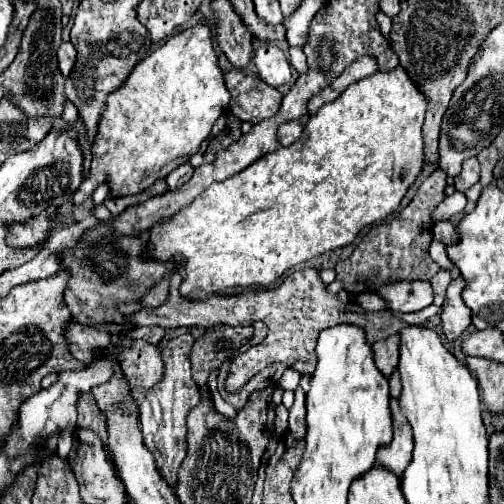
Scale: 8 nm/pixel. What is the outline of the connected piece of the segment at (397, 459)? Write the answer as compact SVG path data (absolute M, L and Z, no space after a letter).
M390 399L390 409L392 409L392 419L394 419L394 439L392 439L392 443L378 449L376 465L402 477L404 467L408 467L410 457L412 457L412 445L414 445L412 429L408 425L406 417L402 415L396 399Z

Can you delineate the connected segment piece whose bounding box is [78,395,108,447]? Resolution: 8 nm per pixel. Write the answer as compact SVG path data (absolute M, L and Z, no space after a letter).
M82 395L78 401L78 427L80 429L92 429L100 435L104 447L108 445L106 439L106 419L104 413L98 409L92 395Z

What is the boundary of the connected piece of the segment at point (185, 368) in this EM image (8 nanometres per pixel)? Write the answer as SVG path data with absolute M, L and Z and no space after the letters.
M184 333L180 337L174 337L166 343L162 349L164 359L164 377L162 381L150 389L140 403L140 425L144 435L144 445L152 451L156 459L156 467L160 475L168 481L172 489L176 489L176 475L180 469L180 463L184 461L188 443L186 443L186 415L192 407L200 403L198 385L194 383L190 375L190 349L194 345L192 335Z

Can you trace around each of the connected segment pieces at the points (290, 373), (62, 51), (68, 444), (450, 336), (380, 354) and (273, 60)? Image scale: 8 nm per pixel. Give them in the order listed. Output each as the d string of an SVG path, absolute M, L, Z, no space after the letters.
M287 369L278 382L278 387L283 391L296 391L299 387L301 374L293 369Z
M68 41L68 43L62 43L58 47L58 67L64 75L70 75L72 67L74 67L74 61L76 61L76 49L74 45Z
M64 431L60 434L58 438L58 443L56 447L56 454L66 460L72 448L72 433L69 431Z
M462 277L452 279L452 283L448 285L446 301L444 301L442 311L440 311L442 331L444 331L444 337L448 341L458 339L472 323L470 309L462 301L462 287L464 287L464 279Z
M392 335L390 339L384 339L372 345L376 367L384 377L390 377L398 365L398 343L400 343L400 337Z
M262 43L260 47L256 47L252 61L264 83L268 83L272 87L290 83L290 79L292 79L290 63L288 63L284 51L278 49L274 43Z

